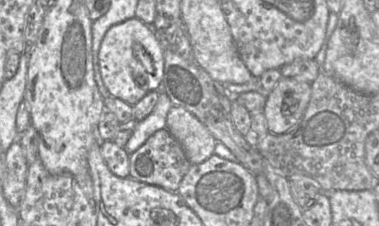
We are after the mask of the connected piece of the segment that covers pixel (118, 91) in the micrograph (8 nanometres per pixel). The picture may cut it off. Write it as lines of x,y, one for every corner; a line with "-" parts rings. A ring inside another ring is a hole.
131,18
112,26
105,34
99,50
99,66
105,87
110,95
134,106
146,94
159,91
164,77
164,44
153,26
148,26
138,18
-
137,78
144,78
145,85
139,85

